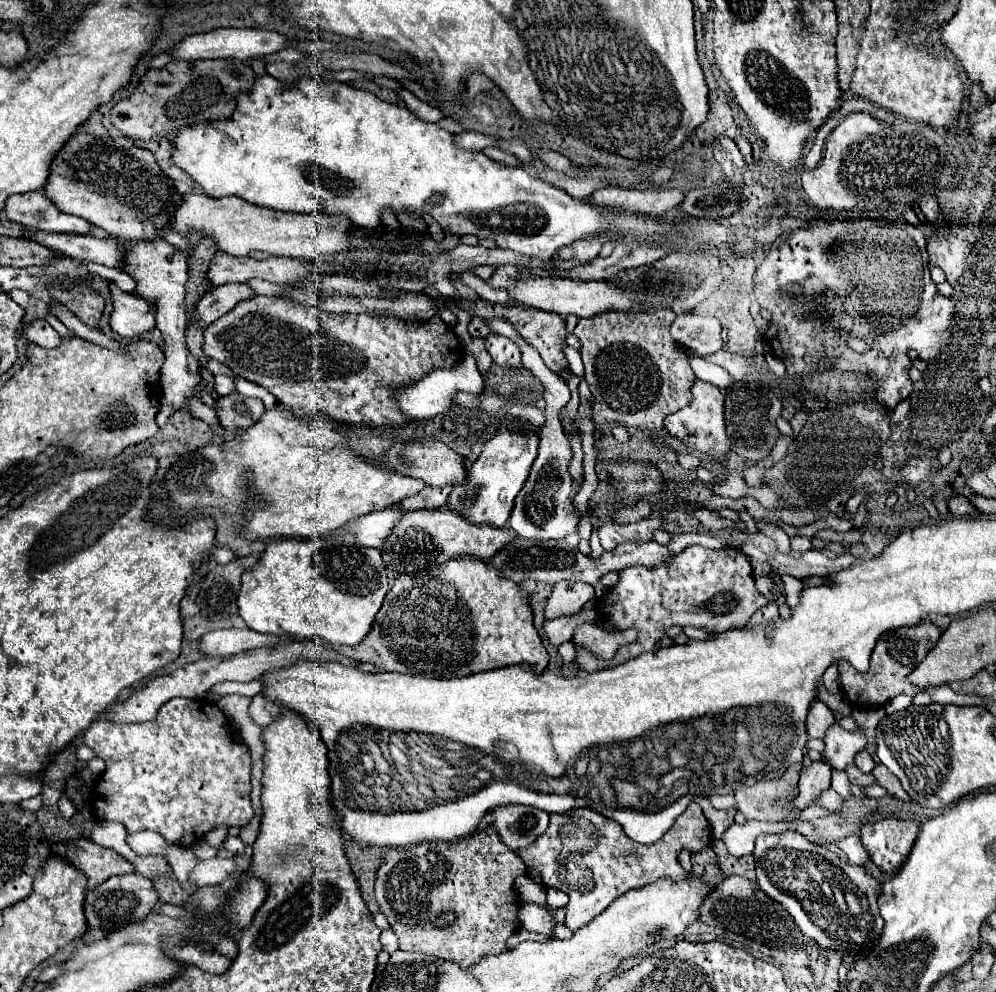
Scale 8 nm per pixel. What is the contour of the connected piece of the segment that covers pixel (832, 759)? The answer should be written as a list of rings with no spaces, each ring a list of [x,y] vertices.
[[[865,707],[865,712],[871,714],[871,738],[860,731],[844,731],[838,723],[834,723],[824,737],[824,761],[830,763],[832,769],[844,769],[846,765],[854,763],[854,755],[866,749],[868,743],[876,742],[876,728],[880,719],[885,716],[884,707]]]

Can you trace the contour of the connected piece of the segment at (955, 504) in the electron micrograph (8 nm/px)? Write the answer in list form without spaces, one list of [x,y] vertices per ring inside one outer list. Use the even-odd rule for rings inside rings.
[[[952,495],[950,499],[948,499],[948,509],[950,509],[950,513],[952,515],[956,515],[956,517],[970,517],[970,515],[974,515],[974,507],[972,507],[972,503],[966,499],[966,497],[962,497],[962,495]]]

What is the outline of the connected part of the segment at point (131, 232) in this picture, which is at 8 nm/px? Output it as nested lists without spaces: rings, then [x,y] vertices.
[[[78,131],[54,157],[50,177],[44,185],[46,197],[58,205],[60,211],[78,215],[94,223],[96,227],[102,227],[104,231],[116,235],[118,239],[128,239],[128,241],[152,241],[162,237],[162,231],[168,229],[170,219],[174,217],[174,211],[180,205],[180,193],[174,187],[174,181],[161,172],[153,172],[153,178],[160,181],[152,181],[152,169],[158,169],[158,164],[154,155],[144,149],[144,147],[118,147],[118,145],[108,145],[108,141]]]

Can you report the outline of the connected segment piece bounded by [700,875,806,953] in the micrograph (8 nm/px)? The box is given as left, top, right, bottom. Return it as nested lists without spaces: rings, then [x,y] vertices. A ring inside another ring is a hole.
[[[740,875],[728,877],[706,897],[700,909],[700,921],[740,933],[760,945],[782,949],[782,953],[806,953],[806,935],[802,935],[794,919],[790,919],[790,913],[778,901],[770,899],[756,883]]]

